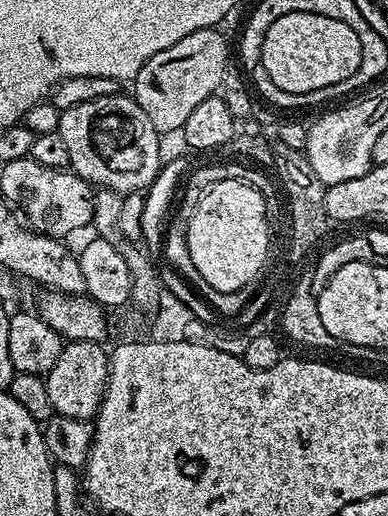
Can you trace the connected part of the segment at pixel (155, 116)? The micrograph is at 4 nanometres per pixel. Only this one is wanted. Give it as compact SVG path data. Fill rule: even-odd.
M217 28L191 32L191 36L183 36L183 40L178 40L176 44L171 44L171 48L163 48L163 52L155 52L143 68L131 79L131 96L147 112L147 120L156 128L157 133L168 136L172 130L180 131L187 124L187 116L203 104L203 100L214 97L222 89L225 81L225 71L230 69L229 62L229 42L221 35L222 31Z

